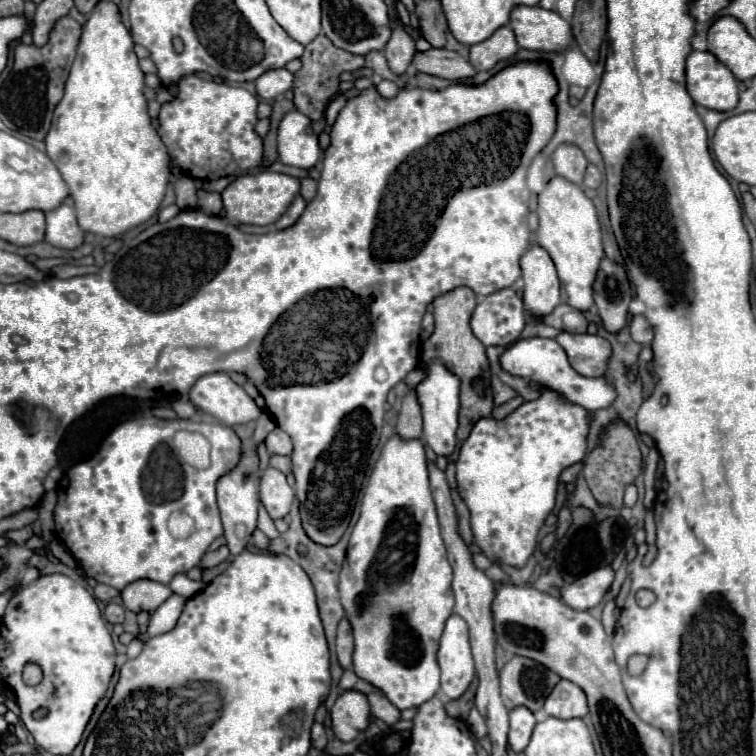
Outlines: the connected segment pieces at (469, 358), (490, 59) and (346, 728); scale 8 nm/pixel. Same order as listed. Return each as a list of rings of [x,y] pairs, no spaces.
[[[455,288],[443,296],[437,296],[433,300],[435,306],[435,332],[431,334],[429,340],[423,342],[421,358],[423,360],[433,360],[433,362],[443,362],[459,380],[461,380],[461,410],[459,410],[459,430],[457,430],[457,440],[465,442],[467,436],[471,434],[473,426],[481,418],[491,418],[491,412],[495,408],[493,396],[491,396],[491,384],[489,384],[489,362],[485,356],[485,346],[475,340],[469,320],[471,312],[475,310],[475,294],[471,288]]]
[[[501,26],[497,32],[493,32],[493,36],[469,48],[469,62],[475,70],[489,70],[499,60],[511,58],[515,52],[517,42],[513,30],[509,26]]]
[[[343,692],[331,708],[331,728],[341,742],[355,740],[369,724],[369,704],[361,692]]]

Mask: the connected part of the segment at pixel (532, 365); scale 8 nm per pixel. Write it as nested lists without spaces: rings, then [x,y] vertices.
[[[551,338],[517,340],[517,342],[513,342],[511,346],[505,348],[505,352],[499,356],[499,362],[501,362],[501,368],[505,372],[509,372],[513,376],[519,376],[519,378],[525,378],[525,380],[531,380],[531,382],[539,384],[545,390],[553,390],[563,400],[567,400],[571,404],[579,404],[587,410],[607,408],[615,400],[613,384],[607,378],[585,378],[585,376],[577,374],[571,368],[563,348]]]

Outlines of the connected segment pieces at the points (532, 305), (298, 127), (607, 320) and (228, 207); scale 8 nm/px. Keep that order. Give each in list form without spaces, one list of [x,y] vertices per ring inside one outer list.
[[[533,244],[521,256],[521,270],[525,280],[523,304],[535,316],[549,314],[561,302],[561,284],[557,278],[555,264],[545,248]]]
[[[299,110],[285,114],[281,120],[277,148],[279,160],[287,166],[309,170],[321,160],[321,148],[311,130],[311,120]]]
[[[607,258],[601,262],[601,272],[603,278],[595,282],[593,300],[605,330],[617,334],[627,324],[627,308],[631,302],[629,282],[623,268]]]
[[[257,172],[257,174],[247,174],[237,180],[233,180],[223,192],[223,208],[225,208],[225,218],[237,224],[257,224],[257,226],[267,226],[273,224],[291,204],[291,200],[299,194],[299,180],[287,174],[277,174],[277,172]]]

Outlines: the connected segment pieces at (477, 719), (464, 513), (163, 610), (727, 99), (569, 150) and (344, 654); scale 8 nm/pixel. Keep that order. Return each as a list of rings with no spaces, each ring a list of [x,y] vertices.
[[[477,708],[471,710],[471,714],[469,714],[469,718],[467,718],[467,726],[469,726],[469,730],[471,730],[471,734],[473,734],[475,738],[483,738],[483,736],[487,734],[485,720],[483,720],[483,716],[479,714]]]
[[[453,490],[453,500],[455,500],[455,506],[457,506],[457,512],[459,512],[459,534],[463,536],[463,540],[467,544],[471,544],[473,540],[473,534],[471,534],[471,526],[469,526],[469,510],[465,506],[465,502],[461,500],[461,496]]]
[[[173,594],[171,598],[167,598],[153,614],[151,614],[151,620],[149,620],[149,630],[147,630],[147,636],[159,636],[159,634],[165,634],[169,630],[175,628],[183,608],[187,604],[187,598],[183,596],[177,596]]]
[[[693,50],[687,58],[687,92],[695,104],[711,110],[733,110],[737,106],[737,78],[711,52]]]
[[[561,144],[557,150],[551,154],[551,160],[555,164],[555,174],[581,184],[585,168],[587,168],[587,158],[583,150],[575,144]]]
[[[343,618],[339,622],[339,630],[337,630],[337,660],[341,664],[341,668],[351,668],[351,652],[353,652],[353,636],[351,636],[351,626],[347,624],[347,620]]]

